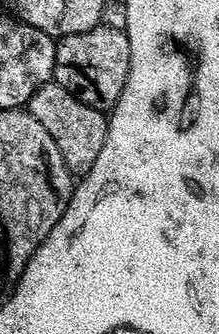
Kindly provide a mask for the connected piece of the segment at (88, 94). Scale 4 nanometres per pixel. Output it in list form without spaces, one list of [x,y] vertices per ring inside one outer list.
[[[98,29],[95,31],[88,31],[82,35],[69,35],[67,38],[60,40],[60,42],[56,44],[56,63],[54,65],[52,82],[56,85],[58,83],[67,94],[74,95],[74,97],[82,103],[82,105],[80,104],[82,108],[90,107],[93,111],[105,111],[104,113],[109,113],[112,112],[117,102],[121,99],[121,94],[125,88],[125,82],[129,80],[129,40],[120,30],[117,30],[118,32],[105,30],[106,29]]]

